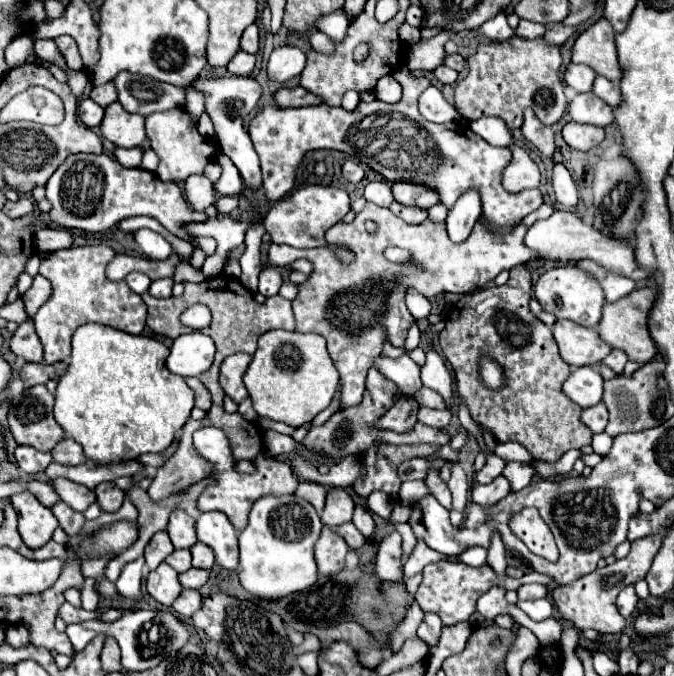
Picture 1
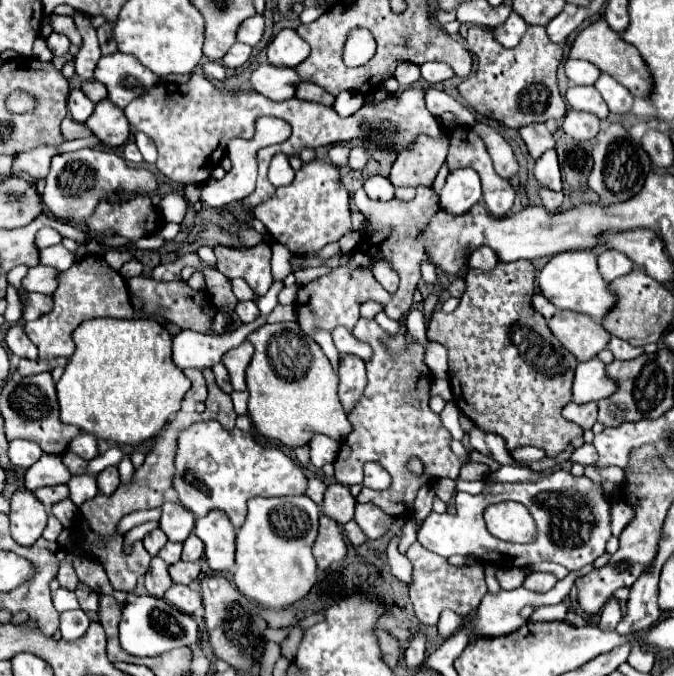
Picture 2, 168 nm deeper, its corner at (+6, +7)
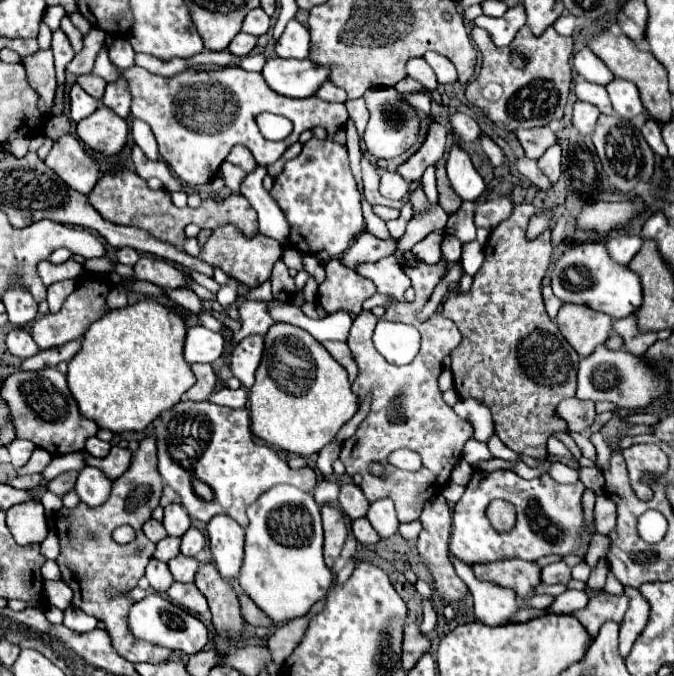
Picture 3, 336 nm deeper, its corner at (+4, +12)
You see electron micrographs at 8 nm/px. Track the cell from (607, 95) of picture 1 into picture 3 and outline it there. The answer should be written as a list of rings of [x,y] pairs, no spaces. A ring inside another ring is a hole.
[[[615,78],[607,86],[607,92],[609,92],[609,98],[613,102],[615,114],[619,114],[621,118],[631,120],[631,118],[639,116],[645,110],[643,104],[641,104],[637,86],[633,86],[631,82],[625,82],[623,78]]]

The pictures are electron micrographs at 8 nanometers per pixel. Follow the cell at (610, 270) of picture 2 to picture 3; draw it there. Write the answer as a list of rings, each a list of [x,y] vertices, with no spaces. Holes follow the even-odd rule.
[[[617,234],[607,240],[607,250],[619,264],[629,264],[631,258],[641,250],[643,238],[633,234]]]

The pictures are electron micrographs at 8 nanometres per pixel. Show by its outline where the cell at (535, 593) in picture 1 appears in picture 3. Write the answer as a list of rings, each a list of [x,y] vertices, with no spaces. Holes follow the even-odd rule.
[[[555,562],[543,568],[543,584],[569,584],[571,568],[565,562]]]

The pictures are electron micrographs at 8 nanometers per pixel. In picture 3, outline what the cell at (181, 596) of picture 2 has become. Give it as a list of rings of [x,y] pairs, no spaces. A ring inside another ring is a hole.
[[[175,582],[169,590],[167,590],[167,596],[173,604],[193,612],[193,614],[205,614],[209,610],[207,606],[207,600],[205,596],[199,592],[199,588],[195,584],[181,584],[181,582]]]

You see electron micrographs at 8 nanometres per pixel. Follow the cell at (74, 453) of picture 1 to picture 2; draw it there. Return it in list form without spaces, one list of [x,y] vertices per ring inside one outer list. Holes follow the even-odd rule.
[[[81,433],[75,439],[71,439],[67,449],[83,457],[85,461],[91,461],[93,457],[97,457],[97,441],[93,435],[87,435],[87,433]]]

